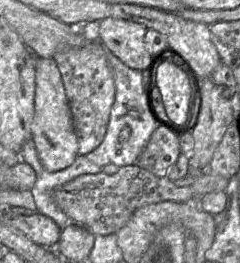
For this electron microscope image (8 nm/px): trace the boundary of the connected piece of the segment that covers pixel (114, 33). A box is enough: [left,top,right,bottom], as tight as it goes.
[99,18,152,71]

